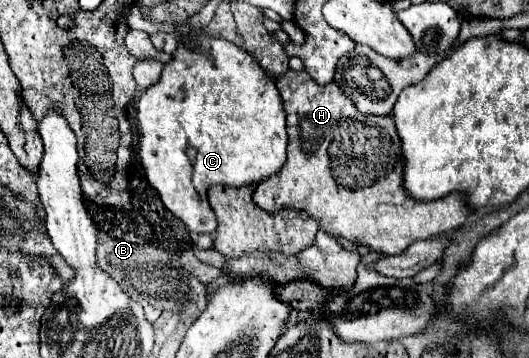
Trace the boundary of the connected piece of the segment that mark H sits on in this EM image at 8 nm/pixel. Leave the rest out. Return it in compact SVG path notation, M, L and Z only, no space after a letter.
M287 70L283 76L275 80L275 86L283 100L283 110L287 114L287 160L281 170L267 180L259 182L253 194L253 200L267 212L275 212L281 208L297 208L305 210L313 216L325 232L331 232L335 238L361 240L361 244L371 250L379 250L383 254L399 254L407 250L413 242L435 238L445 232L457 230L473 208L467 204L461 192L449 194L439 200L421 202L407 194L403 188L403 168L405 160L401 154L401 138L395 128L393 116L375 116L361 114L353 108L353 100L345 96L345 92L335 84L317 84L305 70Z

